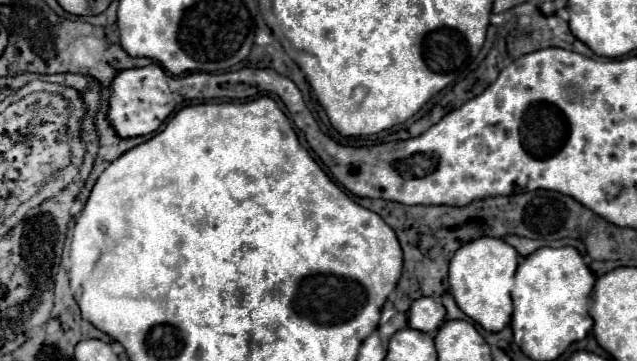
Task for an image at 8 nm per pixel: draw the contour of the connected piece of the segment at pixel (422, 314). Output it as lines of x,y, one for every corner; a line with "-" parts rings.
419,297
413,301
409,309
409,327
423,331
423,333
433,333
441,327
445,321
445,307
431,299
431,297

